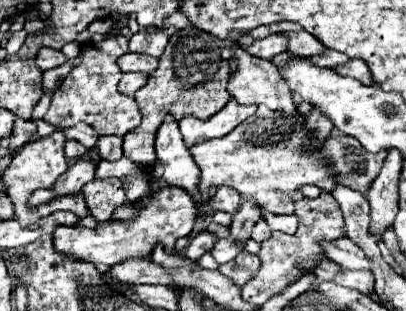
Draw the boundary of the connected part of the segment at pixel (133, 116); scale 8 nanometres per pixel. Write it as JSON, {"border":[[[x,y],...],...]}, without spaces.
{"border":[[[118,35],[98,43],[86,43],[82,47],[82,63],[70,71],[52,95],[52,105],[44,115],[44,121],[54,127],[74,127],[80,121],[92,125],[100,135],[126,135],[140,123],[140,111],[134,99],[118,93],[120,67],[116,59],[128,51],[128,39]]]}

